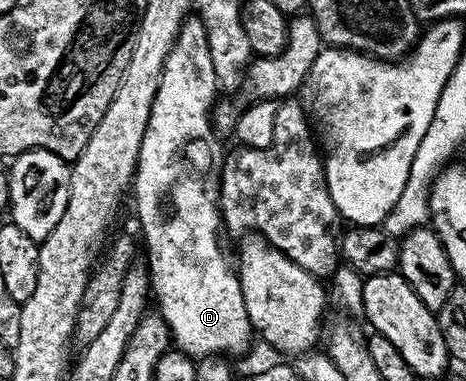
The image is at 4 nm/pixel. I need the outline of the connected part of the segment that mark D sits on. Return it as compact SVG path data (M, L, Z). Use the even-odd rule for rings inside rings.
M189 17L184 20L180 27L178 37L166 57L166 65L162 69L162 77L158 81L158 93L154 97L154 105L150 109L150 121L146 133L142 137L142 149L140 159L136 162L136 173L134 176L134 191L136 187L136 215L140 218L140 227L144 230L144 243L148 246L148 260L146 266L150 276L150 291L154 296L154 303L158 306L158 313L166 321L170 332L170 339L179 350L186 355L193 357L233 357L240 355L254 340L254 332L250 325L250 317L246 313L246 301L242 297L242 285L240 284L239 274L228 264L228 259L224 256L224 251L220 248L220 231L222 232L222 220L220 217L220 171L224 168L225 148L220 148L221 136L215 127L212 126L213 106L217 102L218 84L214 65L210 61L210 49L206 41L206 29L198 17ZM168 195L168 203L172 206L172 212L165 217L160 212L160 206L164 203L164 198Z

